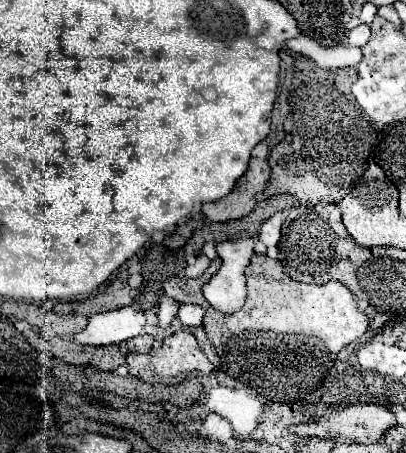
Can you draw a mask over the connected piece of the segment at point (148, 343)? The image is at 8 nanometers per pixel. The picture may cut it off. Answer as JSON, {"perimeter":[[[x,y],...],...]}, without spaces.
{"perimeter":[[[148,334],[132,338],[122,343],[127,344],[127,350],[129,350],[129,352],[123,352],[125,364],[127,364],[127,356],[129,356],[129,354],[147,354],[147,352],[151,352],[151,350],[153,350],[153,343],[153,336]]]}

